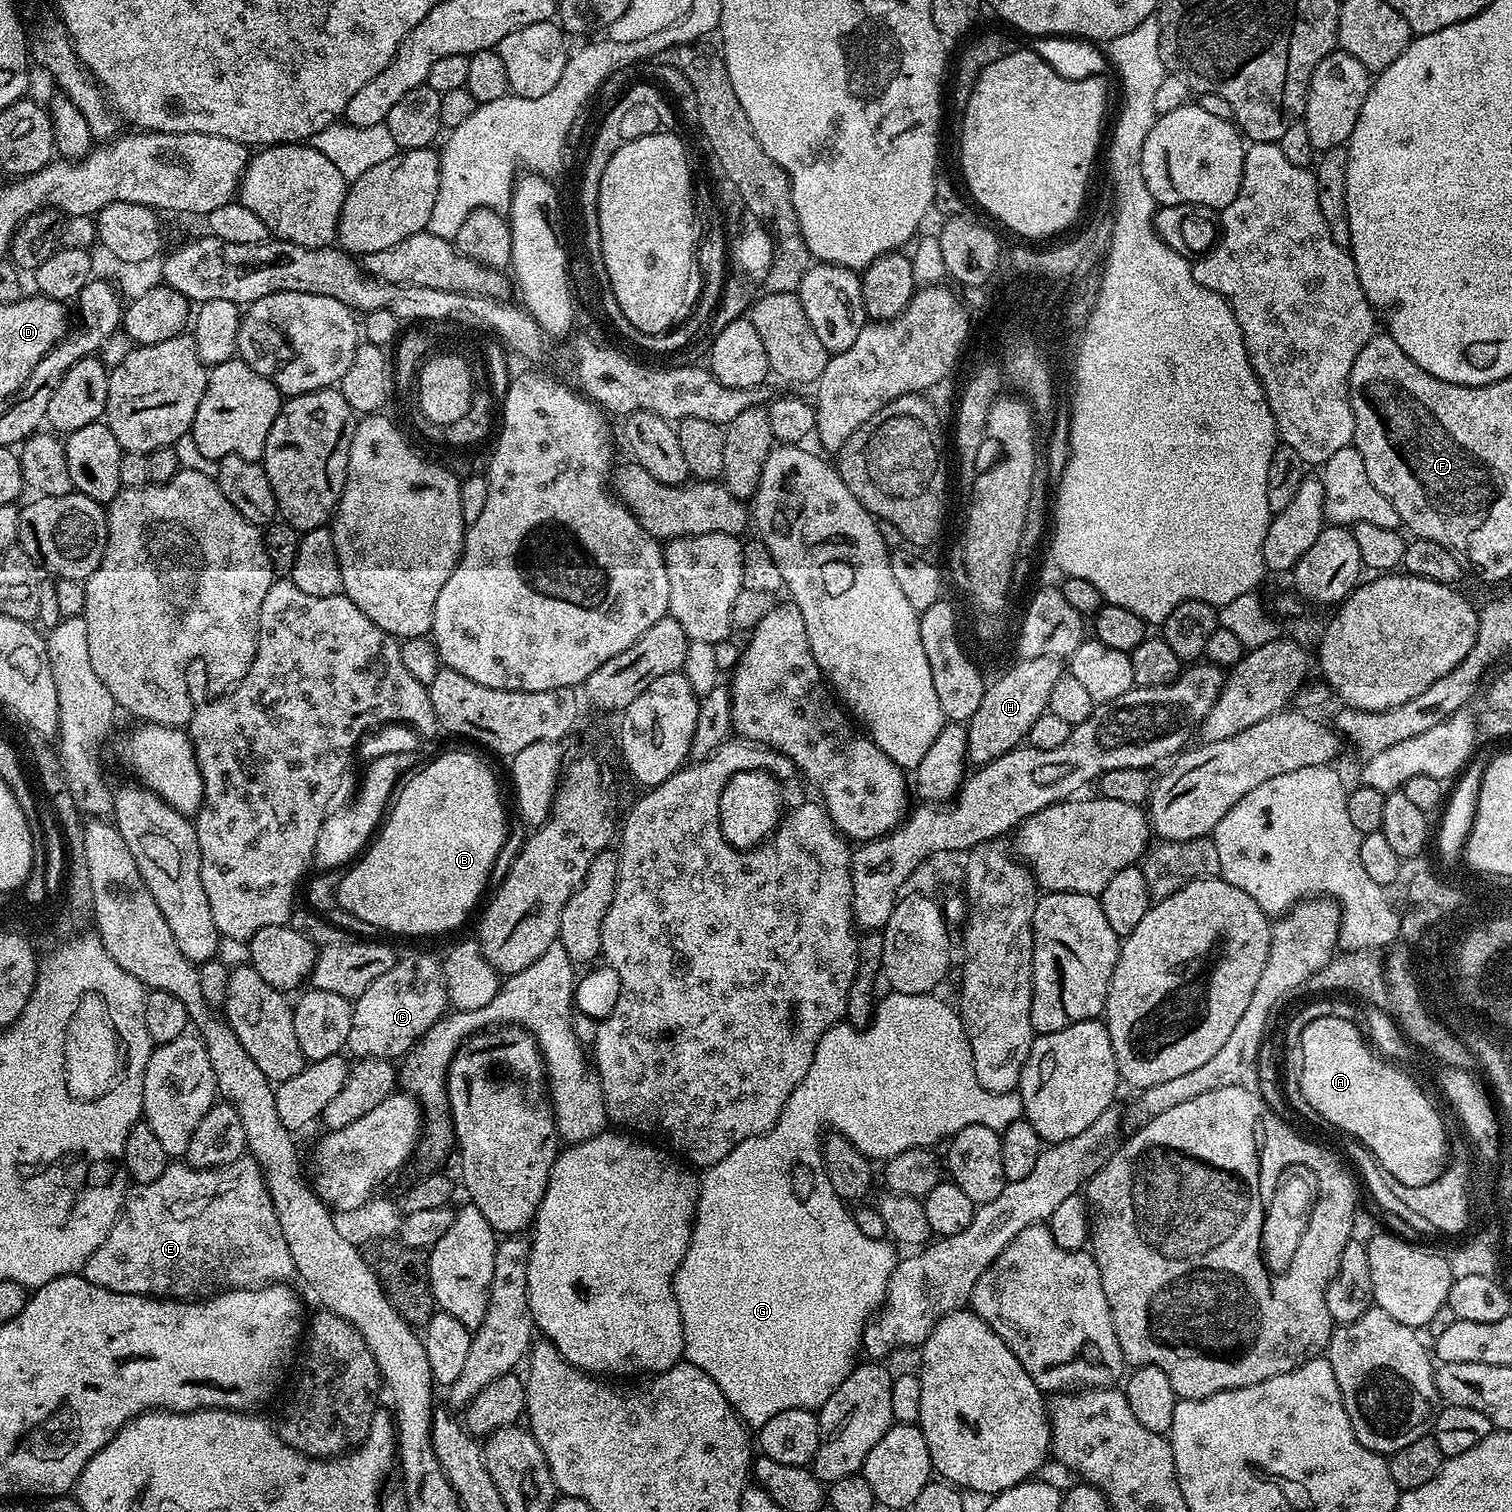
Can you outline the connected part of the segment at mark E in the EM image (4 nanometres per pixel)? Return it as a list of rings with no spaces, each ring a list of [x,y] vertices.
[[[245,1154],[232,1164],[225,1164],[222,1168],[189,1168],[187,1163],[169,1163],[167,1170],[149,1184],[136,1184],[127,1189],[124,1197],[124,1206],[120,1210],[120,1217],[114,1222],[106,1242],[90,1254],[90,1258],[83,1266],[82,1274],[94,1286],[102,1286],[111,1292],[134,1294],[135,1296],[154,1296],[157,1298],[171,1298],[173,1300],[187,1300],[189,1298],[207,1298],[216,1295],[218,1289],[231,1290],[234,1288],[250,1288],[288,1282],[296,1276],[296,1267],[290,1258],[290,1250],[286,1242],[280,1238],[280,1227],[276,1218],[276,1209],[272,1207],[272,1199],[268,1193],[268,1186],[264,1183],[264,1174],[257,1167],[251,1155]]]

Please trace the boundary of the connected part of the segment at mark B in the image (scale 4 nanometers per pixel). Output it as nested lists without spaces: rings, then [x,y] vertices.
[[[444,752],[437,760],[430,761],[421,772],[415,772],[407,777],[408,781],[403,781],[404,789],[402,784],[398,795],[391,801],[390,811],[378,835],[369,843],[363,855],[347,869],[349,872],[345,871],[341,875],[336,898],[341,909],[345,908],[350,915],[357,916],[362,923],[369,924],[372,928],[385,928],[386,931],[397,932],[400,936],[436,936],[439,932],[454,931],[471,914],[472,907],[479,902],[480,895],[484,892],[484,887],[489,886],[492,867],[506,839],[504,804],[500,801],[500,788],[496,785],[495,774],[472,752]]]

